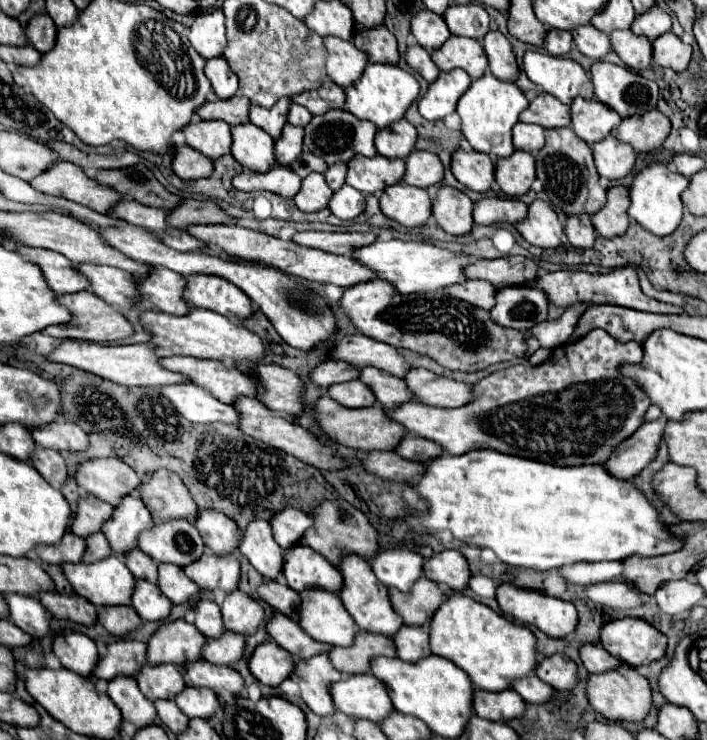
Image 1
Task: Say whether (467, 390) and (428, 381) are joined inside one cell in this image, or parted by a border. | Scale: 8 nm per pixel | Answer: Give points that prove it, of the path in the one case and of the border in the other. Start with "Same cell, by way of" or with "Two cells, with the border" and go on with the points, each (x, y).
Same cell, by way of (446, 389)

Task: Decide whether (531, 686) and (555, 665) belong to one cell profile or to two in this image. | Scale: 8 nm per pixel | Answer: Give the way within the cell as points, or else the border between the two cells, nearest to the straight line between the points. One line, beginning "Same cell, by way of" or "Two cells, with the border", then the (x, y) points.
Two cells, with the border (534, 672), (535, 675), (539, 677), (539, 679), (542, 679), (543, 681), (545, 681), (545, 683), (551, 685), (551, 687), (553, 687), (555, 691)

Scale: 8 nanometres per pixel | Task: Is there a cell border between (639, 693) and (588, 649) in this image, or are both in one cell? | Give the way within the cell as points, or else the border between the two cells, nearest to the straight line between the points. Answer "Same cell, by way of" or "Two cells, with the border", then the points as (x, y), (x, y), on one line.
Two cells, with the border (590, 674), (602, 673), (608, 670), (618, 669), (622, 664)

